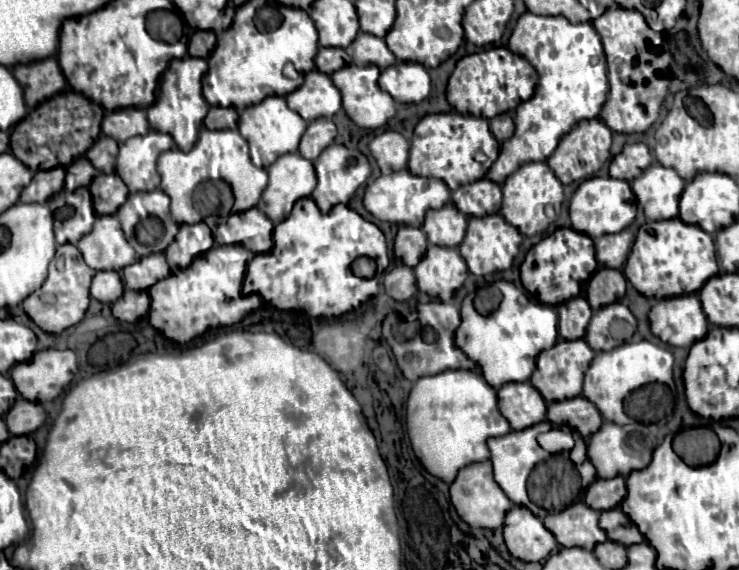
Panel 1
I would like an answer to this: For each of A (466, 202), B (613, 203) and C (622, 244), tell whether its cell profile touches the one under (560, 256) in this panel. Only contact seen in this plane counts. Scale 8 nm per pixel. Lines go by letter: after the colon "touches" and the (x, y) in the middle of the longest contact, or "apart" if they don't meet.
A: apart
B: touches (582, 232)
C: touches (594, 253)

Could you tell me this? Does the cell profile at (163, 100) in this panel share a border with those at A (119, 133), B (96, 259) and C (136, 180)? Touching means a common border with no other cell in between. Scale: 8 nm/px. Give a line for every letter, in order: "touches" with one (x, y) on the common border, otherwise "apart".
A: touches (147, 119)
B: apart
C: touches (165, 132)

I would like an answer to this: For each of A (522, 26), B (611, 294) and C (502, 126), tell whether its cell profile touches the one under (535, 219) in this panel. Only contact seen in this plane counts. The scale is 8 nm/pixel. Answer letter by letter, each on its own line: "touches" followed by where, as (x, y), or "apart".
A: touches (520, 165)
B: apart
C: apart

